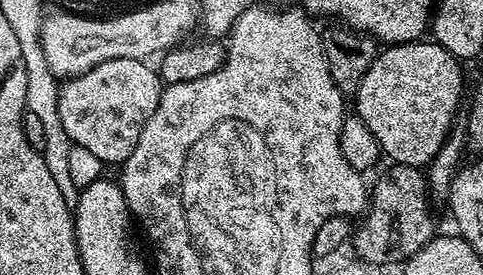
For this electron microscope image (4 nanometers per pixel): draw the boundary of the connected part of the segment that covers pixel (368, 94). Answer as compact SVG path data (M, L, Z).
M420 39L418 41L407 41L404 45L387 45L386 48L383 50L376 52L375 54L375 62L371 64L369 67L369 71L365 71L365 75L361 79L361 87L357 87L357 91L353 94L353 101L355 101L355 109L354 112L357 114L357 116L362 119L362 121L365 123L365 127L369 127L369 131L373 131L373 136L377 139L377 143L379 144L380 150L384 154L387 153L389 156L391 156L390 160L394 162L394 164L397 165L408 165L409 167L417 167L418 169L423 169L424 167L427 167L431 160L434 159L434 156L437 155L438 151L440 151L442 145L447 142L447 132L451 130L451 126L455 123L455 112L464 104L465 101L465 95L463 99L463 69L464 66L460 64L460 62L450 53L449 51L445 51L445 47L441 47L440 45L435 44L434 40L431 39Z

